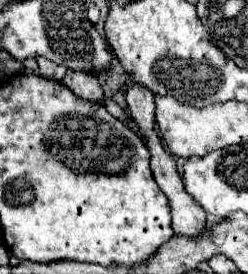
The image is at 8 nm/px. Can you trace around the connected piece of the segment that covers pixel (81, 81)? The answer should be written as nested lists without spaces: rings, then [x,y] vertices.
[[[69,69],[65,73],[65,77],[61,79],[61,83],[65,83],[65,87],[69,87],[73,91],[73,95],[77,95],[79,99],[103,105],[105,95],[103,95],[103,89],[101,89],[95,75],[89,75],[85,71],[71,71]]]

